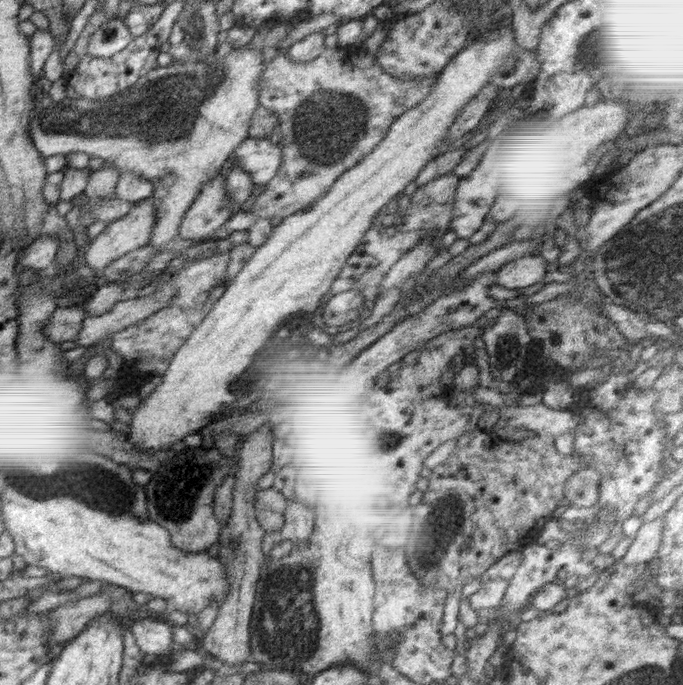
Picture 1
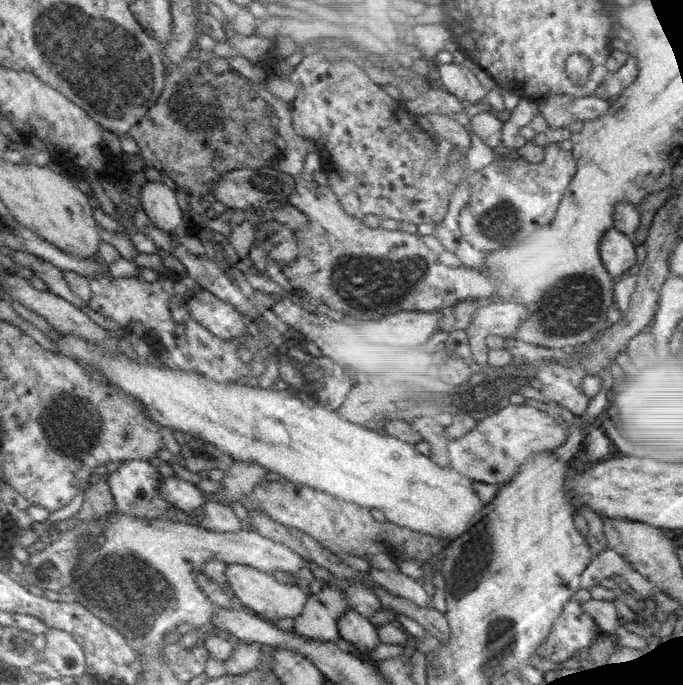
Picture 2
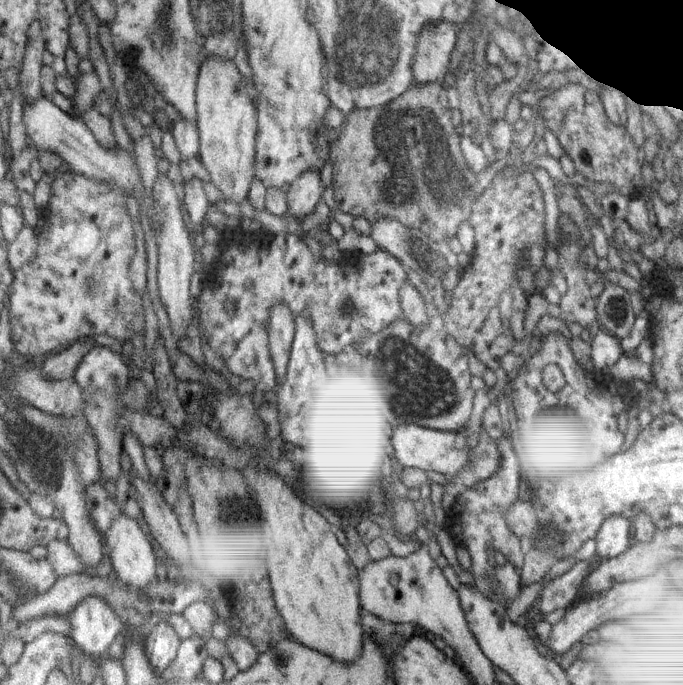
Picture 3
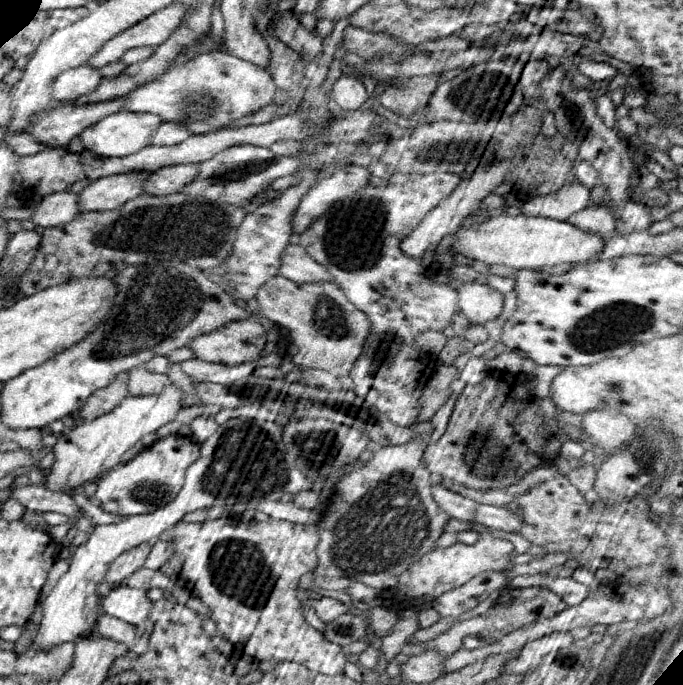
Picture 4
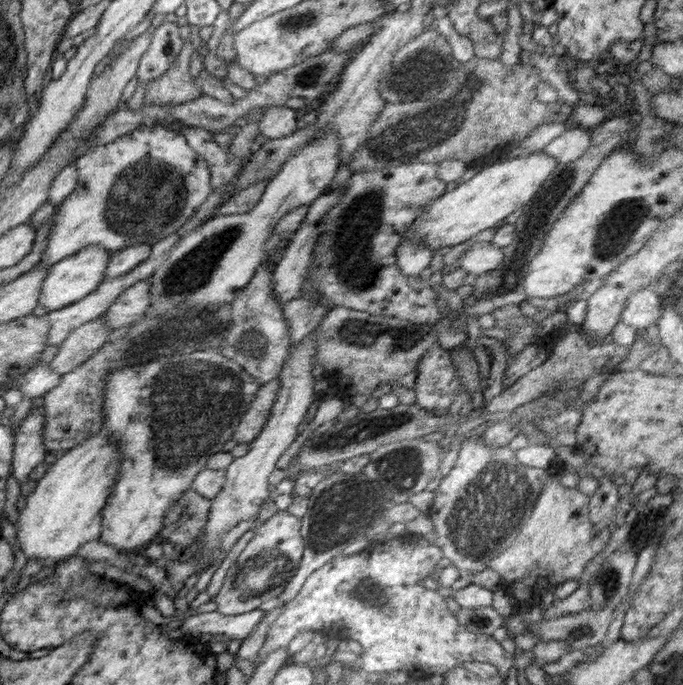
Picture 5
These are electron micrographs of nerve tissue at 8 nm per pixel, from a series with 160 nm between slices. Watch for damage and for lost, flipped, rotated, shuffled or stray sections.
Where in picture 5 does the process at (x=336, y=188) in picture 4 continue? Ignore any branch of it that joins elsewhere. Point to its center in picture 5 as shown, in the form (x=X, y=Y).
(x=290, y=276)

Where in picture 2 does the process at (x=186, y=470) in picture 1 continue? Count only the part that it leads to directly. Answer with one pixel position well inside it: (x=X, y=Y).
(x=500, y=441)

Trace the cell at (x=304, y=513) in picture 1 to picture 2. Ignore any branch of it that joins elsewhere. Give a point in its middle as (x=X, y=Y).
(x=502, y=317)

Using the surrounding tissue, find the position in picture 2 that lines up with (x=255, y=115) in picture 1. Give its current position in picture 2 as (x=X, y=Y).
(x=86, y=496)

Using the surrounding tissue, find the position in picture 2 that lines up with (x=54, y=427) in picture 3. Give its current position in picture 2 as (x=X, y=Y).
(x=139, y=560)

